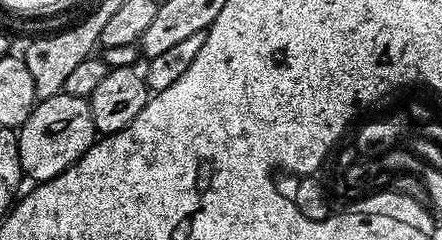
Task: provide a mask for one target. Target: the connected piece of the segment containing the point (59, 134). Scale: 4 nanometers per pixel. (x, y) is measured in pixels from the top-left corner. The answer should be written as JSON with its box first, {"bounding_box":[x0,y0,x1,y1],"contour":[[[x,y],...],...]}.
{"bounding_box":[16,93,98,183],"contour":[[[63,93],[41,99],[28,120],[20,126],[16,136],[21,172],[27,178],[29,175],[36,183],[56,179],[58,173],[77,163],[92,148],[97,138],[98,132],[87,99]]]}

